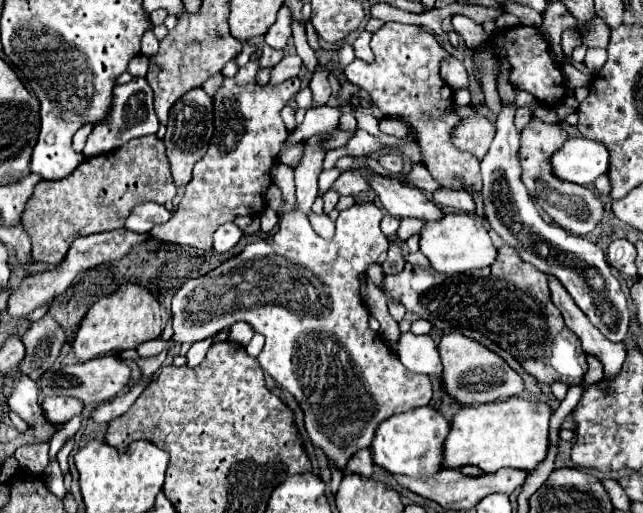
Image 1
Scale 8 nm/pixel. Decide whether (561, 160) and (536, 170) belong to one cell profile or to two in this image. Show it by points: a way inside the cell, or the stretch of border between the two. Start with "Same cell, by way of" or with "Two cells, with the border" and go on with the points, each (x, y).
Two cells, with the border (568, 138), (568, 140), (564, 141), (561, 148), (548, 159), (547, 164), (550, 166), (550, 171), (556, 179), (586, 186)

